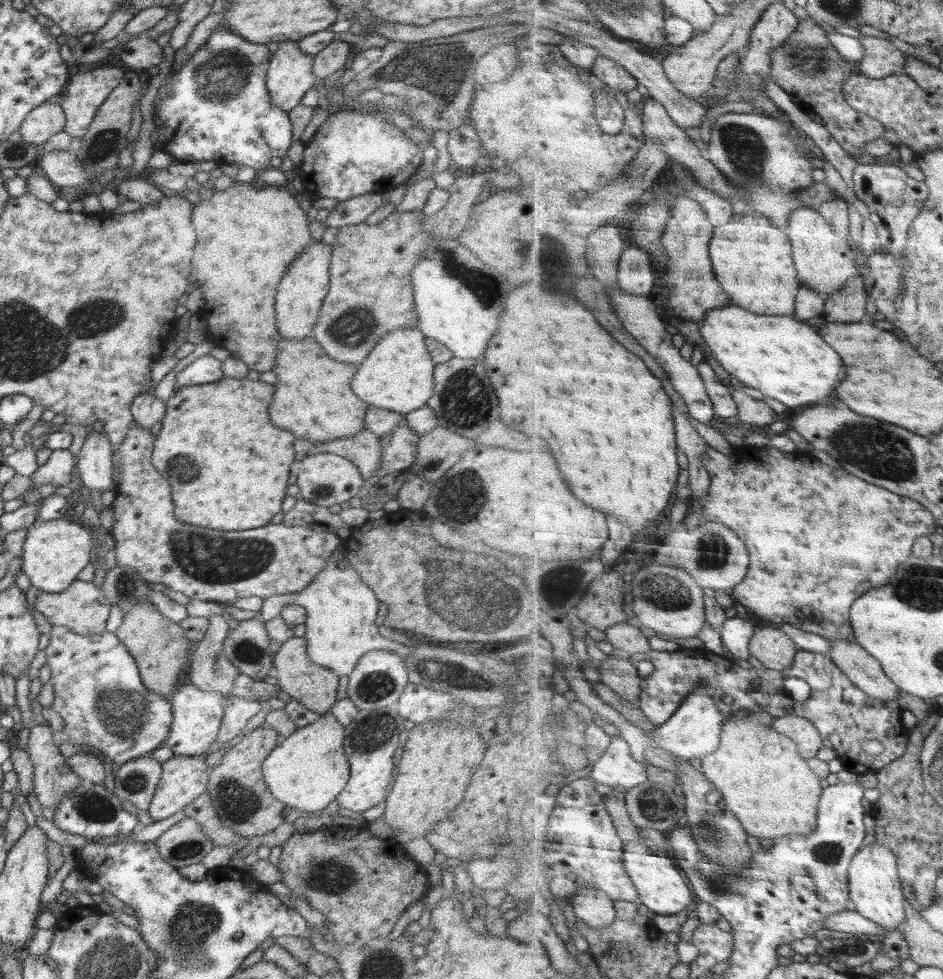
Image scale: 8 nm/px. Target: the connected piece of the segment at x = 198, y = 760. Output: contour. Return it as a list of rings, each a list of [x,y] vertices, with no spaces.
[[[174,756],[164,762],[148,814],[158,821],[180,812],[205,792],[209,773],[203,757]]]

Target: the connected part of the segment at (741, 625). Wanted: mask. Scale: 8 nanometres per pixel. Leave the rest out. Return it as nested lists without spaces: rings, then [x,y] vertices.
[[[730,618],[726,622],[722,634],[725,646],[738,660],[748,660],[752,655],[751,643],[755,638],[758,628],[744,618]]]

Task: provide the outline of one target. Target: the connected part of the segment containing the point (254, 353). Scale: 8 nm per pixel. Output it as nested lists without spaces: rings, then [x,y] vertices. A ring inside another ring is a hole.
[[[235,182],[225,190],[214,190],[211,198],[194,205],[191,221],[198,234],[192,274],[196,276],[206,300],[197,315],[206,320],[206,339],[231,353],[236,352],[249,370],[273,370],[278,342],[283,339],[275,315],[276,287],[301,250],[317,241],[308,230],[308,214],[300,208],[293,193],[286,189],[279,186],[252,187],[248,183]]]

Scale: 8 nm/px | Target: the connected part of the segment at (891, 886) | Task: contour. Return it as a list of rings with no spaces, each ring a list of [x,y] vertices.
[[[880,842],[862,846],[861,851],[853,858],[850,877],[851,899],[861,915],[890,931],[898,929],[907,919],[907,896],[899,875],[899,858],[889,846]]]

